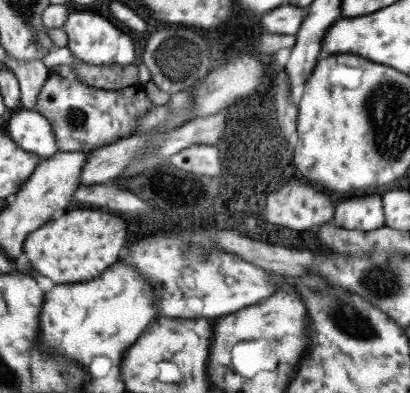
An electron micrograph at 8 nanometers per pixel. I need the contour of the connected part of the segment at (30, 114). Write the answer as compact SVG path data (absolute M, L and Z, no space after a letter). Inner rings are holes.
M24 107L13 111L5 130L21 148L41 156L43 161L60 151L53 125L39 111Z

